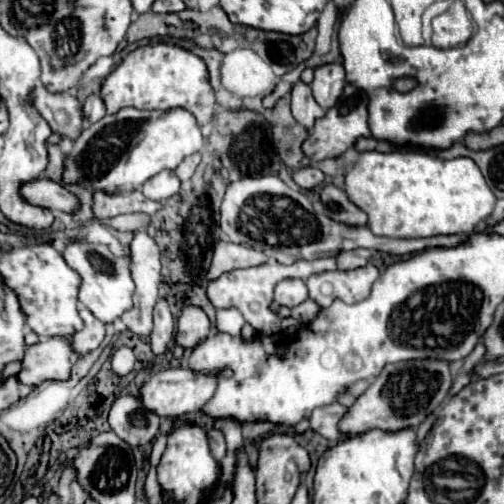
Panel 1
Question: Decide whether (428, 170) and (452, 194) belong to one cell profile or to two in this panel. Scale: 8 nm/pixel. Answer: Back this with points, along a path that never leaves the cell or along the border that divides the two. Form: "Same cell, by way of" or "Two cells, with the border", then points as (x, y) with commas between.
Same cell, by way of (447, 196)

